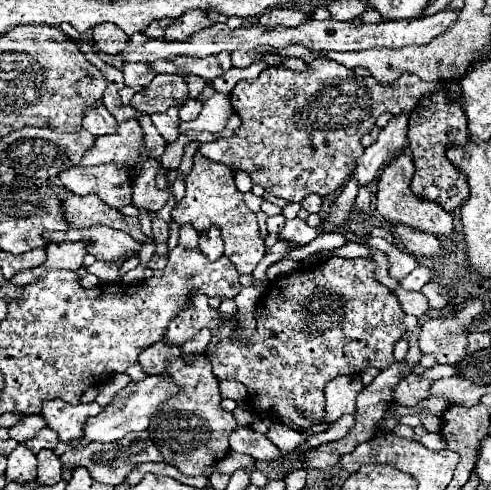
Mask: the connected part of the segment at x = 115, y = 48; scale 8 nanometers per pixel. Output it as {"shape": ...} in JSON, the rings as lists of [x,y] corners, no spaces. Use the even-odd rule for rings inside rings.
{"shape":[[[102,23],[100,27],[92,29],[92,43],[96,49],[108,55],[118,55],[124,51],[128,43],[128,35],[124,35],[118,27],[112,27],[110,23]]]}

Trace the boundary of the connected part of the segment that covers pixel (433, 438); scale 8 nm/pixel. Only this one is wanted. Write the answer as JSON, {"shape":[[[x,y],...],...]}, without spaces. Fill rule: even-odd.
{"shape":[[[426,433],[426,435],[420,439],[420,443],[422,443],[424,447],[428,447],[428,449],[436,449],[436,451],[446,449],[446,441],[442,439],[440,433]]]}

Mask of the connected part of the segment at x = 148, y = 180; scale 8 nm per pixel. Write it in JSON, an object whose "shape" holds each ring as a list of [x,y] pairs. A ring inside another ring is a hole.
{"shape":[[[148,159],[144,163],[140,177],[134,183],[134,197],[132,197],[134,207],[144,207],[148,211],[160,211],[166,205],[168,191],[156,187],[156,181],[154,181],[156,173],[158,173],[158,163],[154,159]]]}

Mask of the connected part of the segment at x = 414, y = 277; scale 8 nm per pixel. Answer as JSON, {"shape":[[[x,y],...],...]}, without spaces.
{"shape":[[[418,267],[408,277],[400,279],[400,285],[406,291],[420,291],[428,281],[430,281],[430,269],[428,267]]]}

